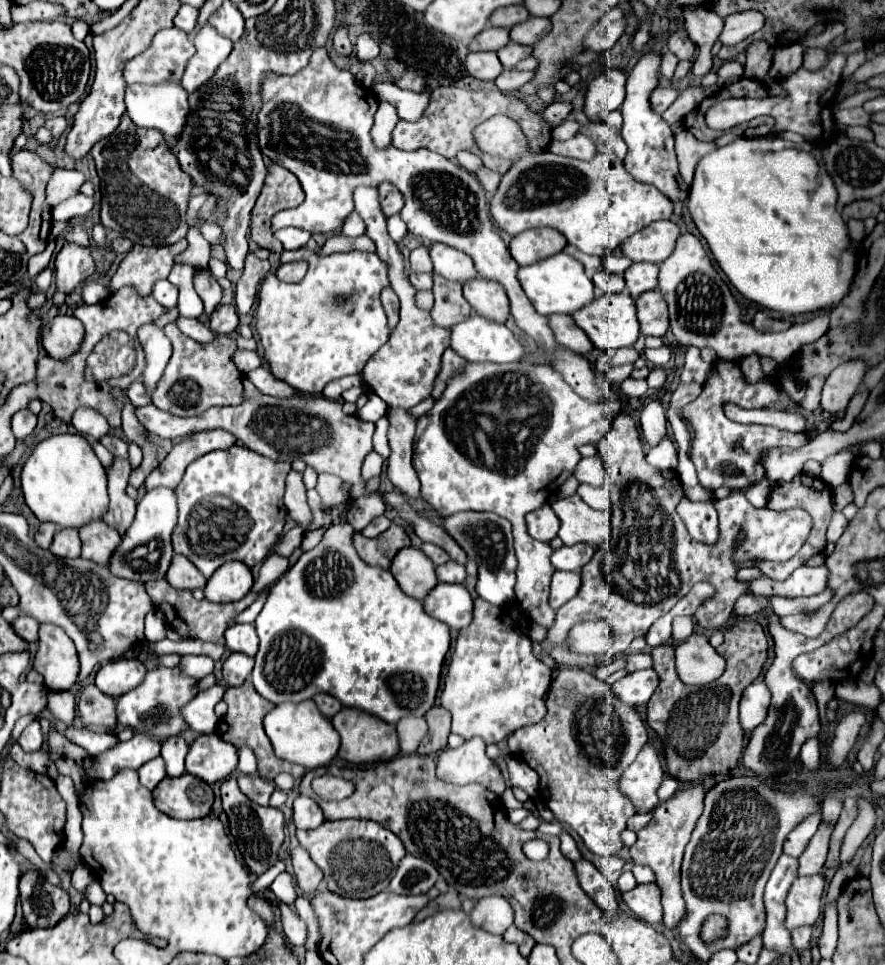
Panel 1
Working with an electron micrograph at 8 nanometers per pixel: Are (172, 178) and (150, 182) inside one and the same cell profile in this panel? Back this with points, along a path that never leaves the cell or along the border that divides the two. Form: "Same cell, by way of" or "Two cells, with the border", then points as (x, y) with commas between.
Same cell, by way of (161, 182)

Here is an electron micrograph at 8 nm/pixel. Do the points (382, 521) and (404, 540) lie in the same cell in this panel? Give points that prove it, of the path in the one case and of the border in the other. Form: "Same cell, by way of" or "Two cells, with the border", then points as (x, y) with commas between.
Two cells, with the border (361, 531), (365, 537), (374, 539), (374, 537), (379, 537), (393, 524)

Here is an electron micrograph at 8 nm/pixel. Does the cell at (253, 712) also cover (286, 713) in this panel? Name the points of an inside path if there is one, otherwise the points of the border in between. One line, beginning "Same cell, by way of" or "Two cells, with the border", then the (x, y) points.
Two cells, with the border (275, 706), (263, 720), (264, 729), (272, 742), (274, 753), (280, 759), (284, 759), (284, 761), (301, 765), (306, 771)

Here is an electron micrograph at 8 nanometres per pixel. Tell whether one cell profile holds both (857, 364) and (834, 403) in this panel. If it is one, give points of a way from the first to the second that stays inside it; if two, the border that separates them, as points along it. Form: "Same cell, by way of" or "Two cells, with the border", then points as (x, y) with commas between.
Same cell, by way of (844, 384)

